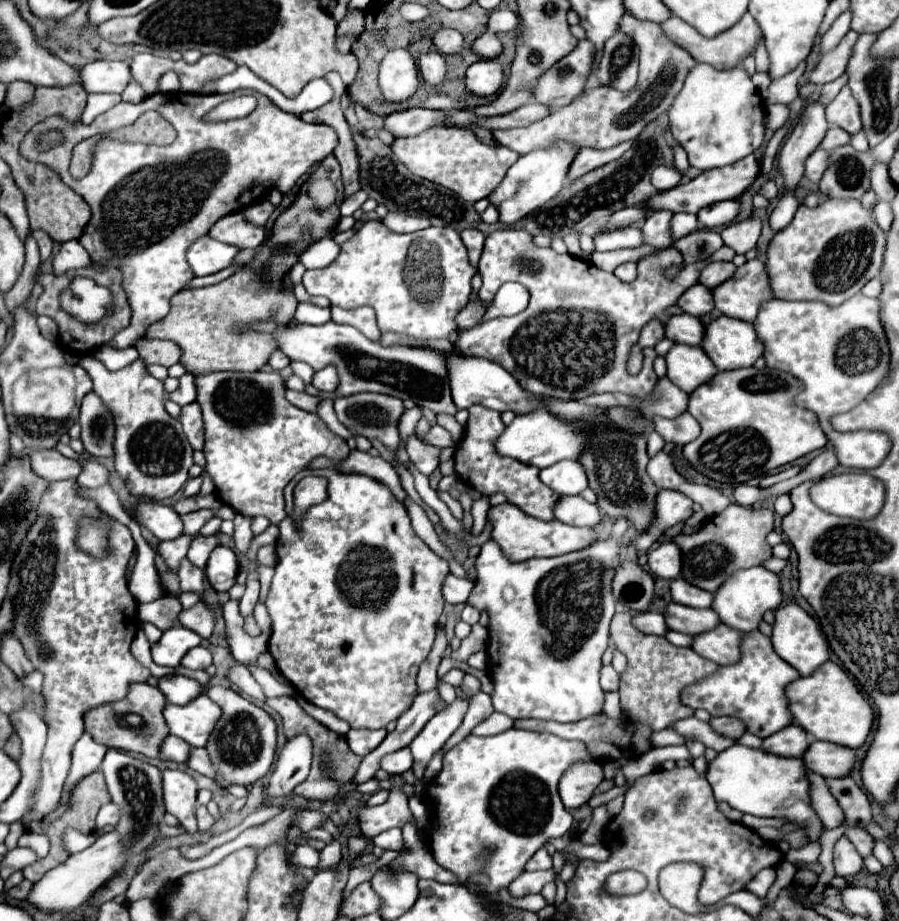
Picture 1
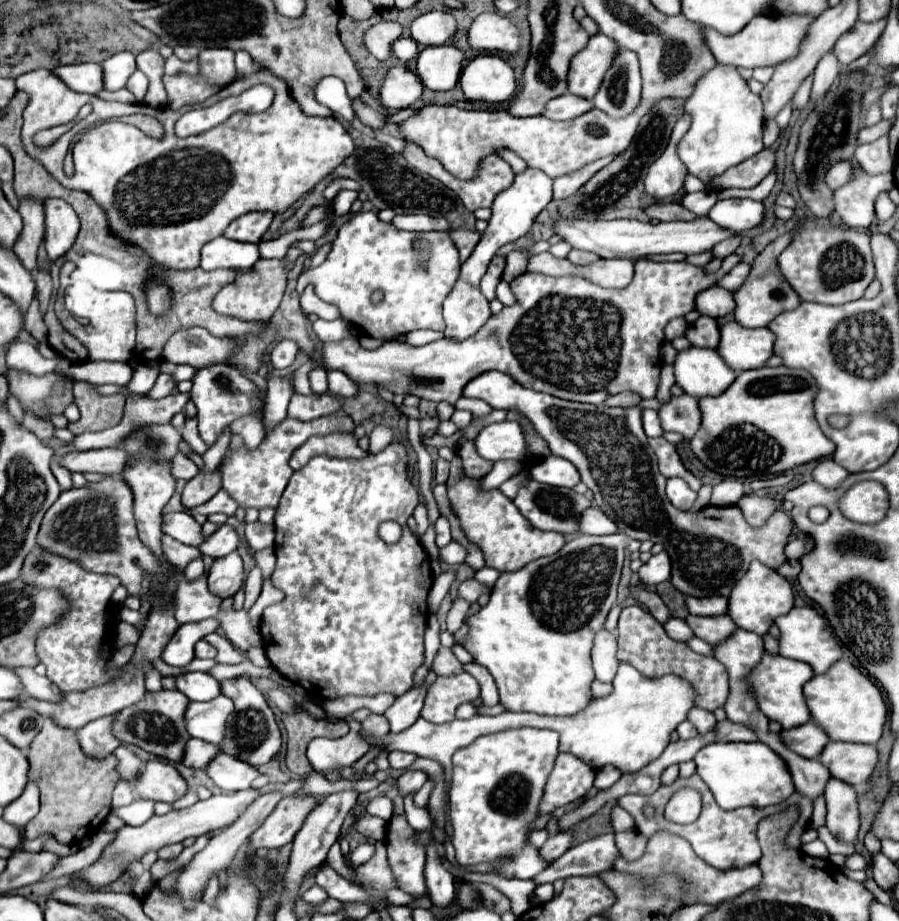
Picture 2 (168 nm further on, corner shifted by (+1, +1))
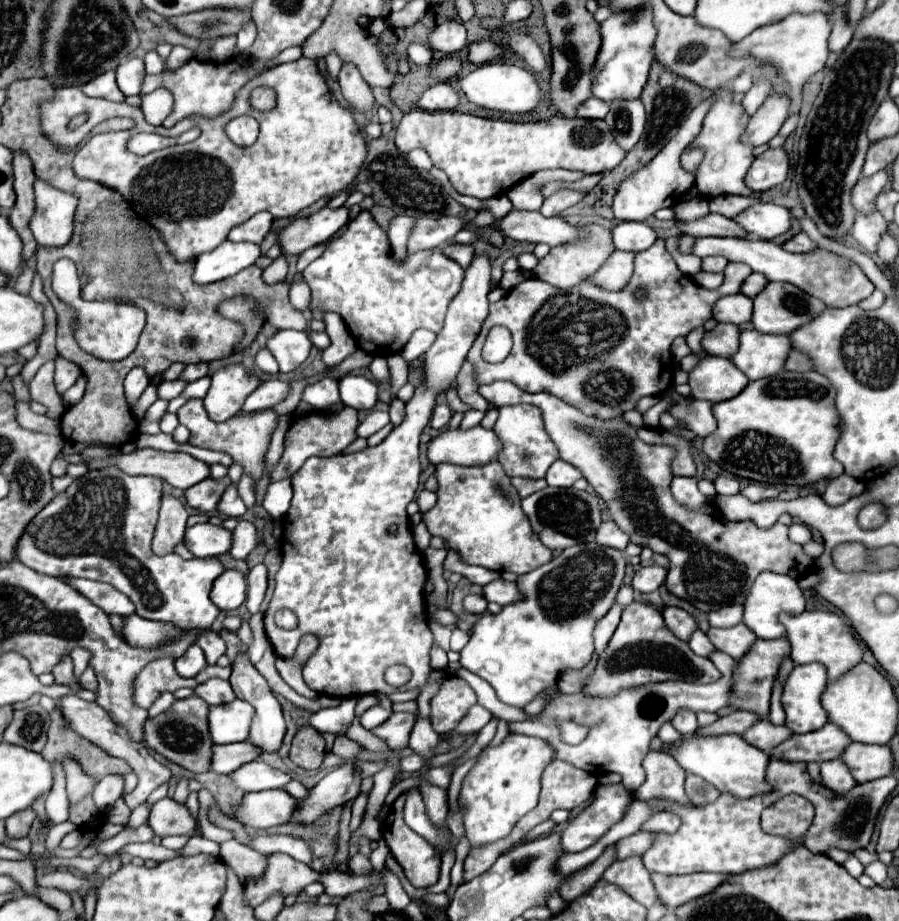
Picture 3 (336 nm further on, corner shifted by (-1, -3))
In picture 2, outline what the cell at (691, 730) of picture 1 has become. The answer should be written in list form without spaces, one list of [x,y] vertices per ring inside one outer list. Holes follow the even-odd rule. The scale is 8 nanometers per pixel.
[[[722,720],[714,726],[714,732],[718,736],[716,742],[756,742],[756,734],[748,730],[742,724],[734,724],[730,720]]]

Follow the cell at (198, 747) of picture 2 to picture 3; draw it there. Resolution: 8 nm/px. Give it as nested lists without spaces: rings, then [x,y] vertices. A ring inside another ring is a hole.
[[[236,742],[236,744],[224,744],[216,746],[212,754],[212,770],[218,774],[232,774],[242,764],[248,764],[260,756],[260,748],[256,748],[250,742]]]

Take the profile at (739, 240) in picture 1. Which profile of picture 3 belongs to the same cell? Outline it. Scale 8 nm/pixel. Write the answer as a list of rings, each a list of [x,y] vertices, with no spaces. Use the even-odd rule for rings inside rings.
[[[710,256],[702,260],[702,270],[704,272],[722,272],[726,268],[728,260],[724,260],[722,256]]]

